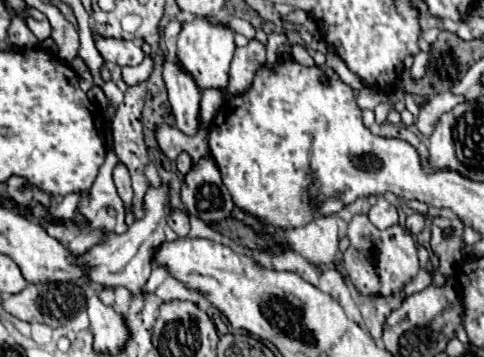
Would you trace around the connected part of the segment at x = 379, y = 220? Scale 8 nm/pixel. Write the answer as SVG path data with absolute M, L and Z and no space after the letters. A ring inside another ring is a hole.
M376 197L376 199L372 199L372 207L368 211L368 219L378 229L386 229L386 227L392 227L392 225L398 223L398 211L384 197Z

